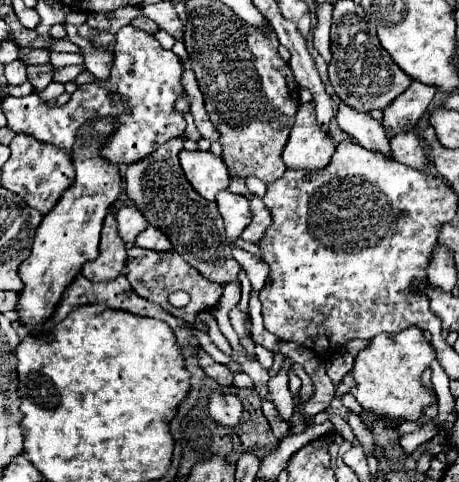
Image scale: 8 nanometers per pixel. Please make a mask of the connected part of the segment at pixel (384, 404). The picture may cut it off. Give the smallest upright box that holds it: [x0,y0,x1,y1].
[351,328,437,422]

